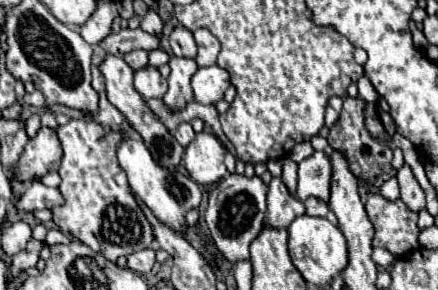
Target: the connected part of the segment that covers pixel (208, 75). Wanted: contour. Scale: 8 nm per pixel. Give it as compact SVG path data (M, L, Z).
M218 65L200 67L192 77L194 97L196 97L196 101L200 101L204 105L212 105L212 103L220 101L228 87L230 87L230 77Z

